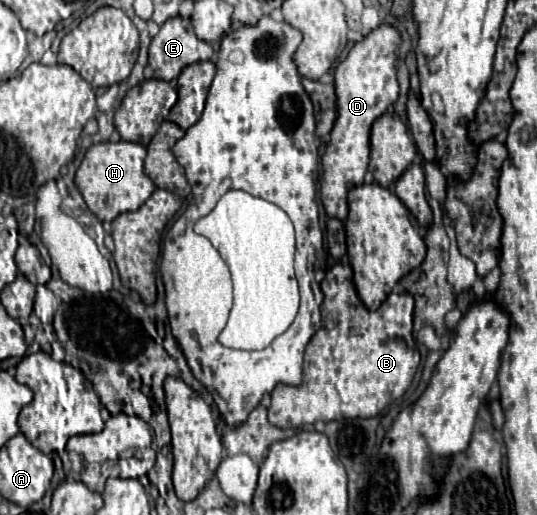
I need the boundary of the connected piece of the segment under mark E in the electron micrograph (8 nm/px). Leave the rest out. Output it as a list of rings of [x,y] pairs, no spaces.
[[[176,16],[176,18],[170,18],[166,20],[162,26],[160,26],[160,32],[152,38],[152,44],[150,44],[150,50],[148,50],[148,64],[152,66],[154,70],[154,76],[160,78],[160,80],[174,80],[178,78],[178,74],[194,64],[194,62],[202,62],[202,60],[210,60],[214,54],[214,48],[200,40],[196,34],[194,34],[194,28],[192,28],[192,22],[188,18],[182,18],[182,16]]]

